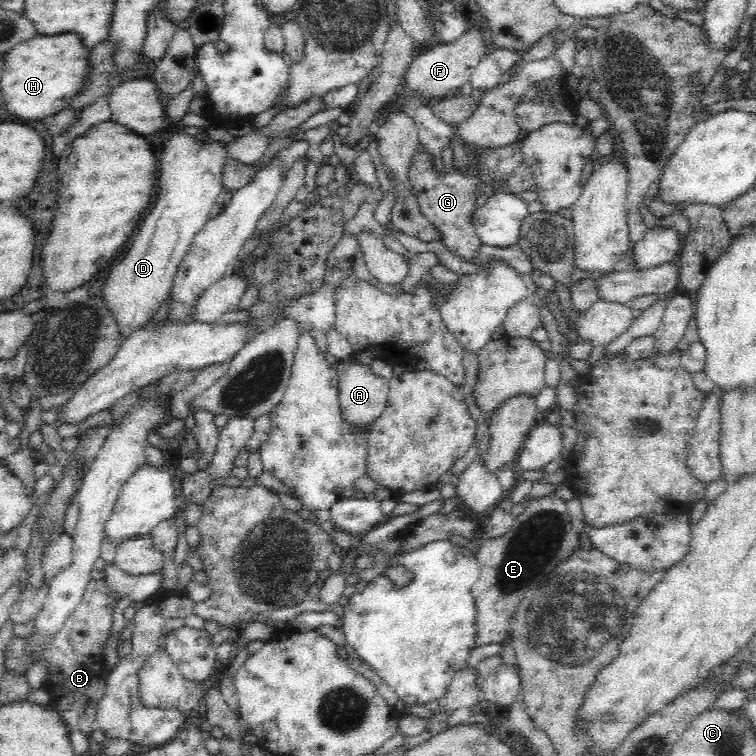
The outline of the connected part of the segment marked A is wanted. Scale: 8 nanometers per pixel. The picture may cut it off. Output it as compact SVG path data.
M350 357L340 360L335 367L337 396L341 423L348 436L367 436L372 426L387 407L388 381L375 375L368 365L361 365Z

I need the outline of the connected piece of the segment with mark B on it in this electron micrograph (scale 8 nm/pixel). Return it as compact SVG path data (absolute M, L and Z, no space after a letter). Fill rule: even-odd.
M92 579L82 600L62 622L56 632L45 637L39 632L26 636L12 636L5 648L5 670L25 676L36 666L46 664L46 679L42 688L50 695L50 706L63 718L72 730L88 737L96 728L96 708L104 694L108 671L104 659L104 644L111 635L112 610L118 596L107 583L107 579Z

